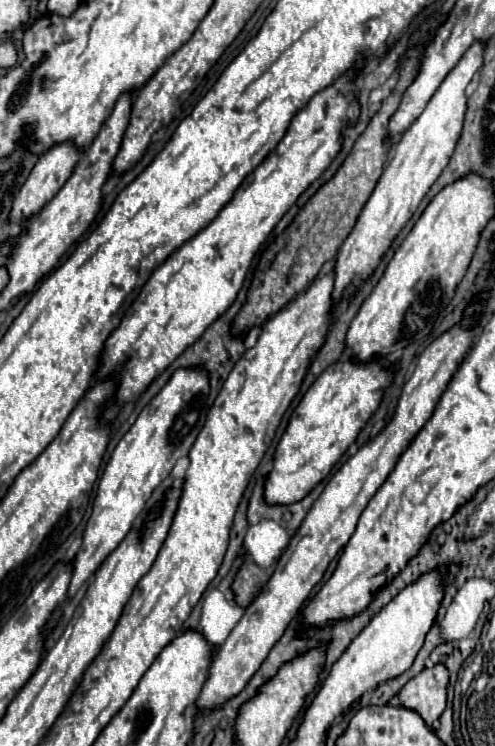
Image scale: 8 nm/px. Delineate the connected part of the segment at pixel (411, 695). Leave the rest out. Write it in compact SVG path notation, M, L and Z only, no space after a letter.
M436 664L430 670L422 670L398 692L400 706L414 710L422 716L426 726L434 726L446 708L448 670Z

